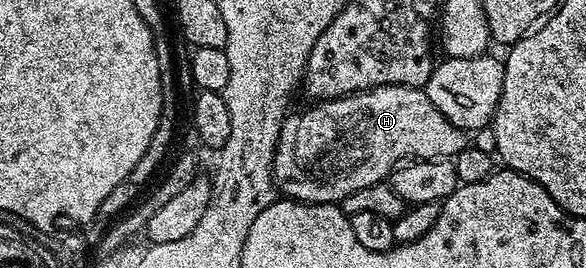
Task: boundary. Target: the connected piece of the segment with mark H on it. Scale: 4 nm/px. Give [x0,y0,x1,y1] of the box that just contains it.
[271,85,469,204]

